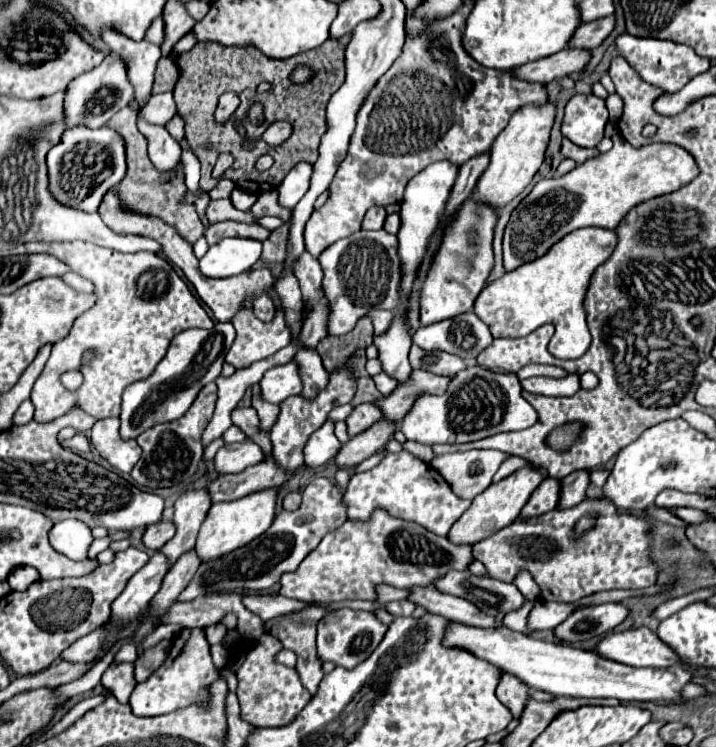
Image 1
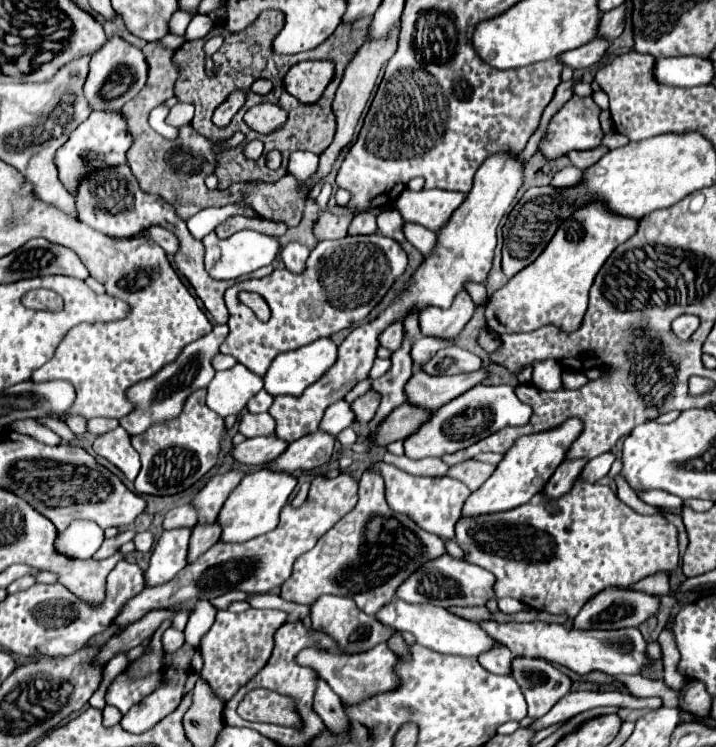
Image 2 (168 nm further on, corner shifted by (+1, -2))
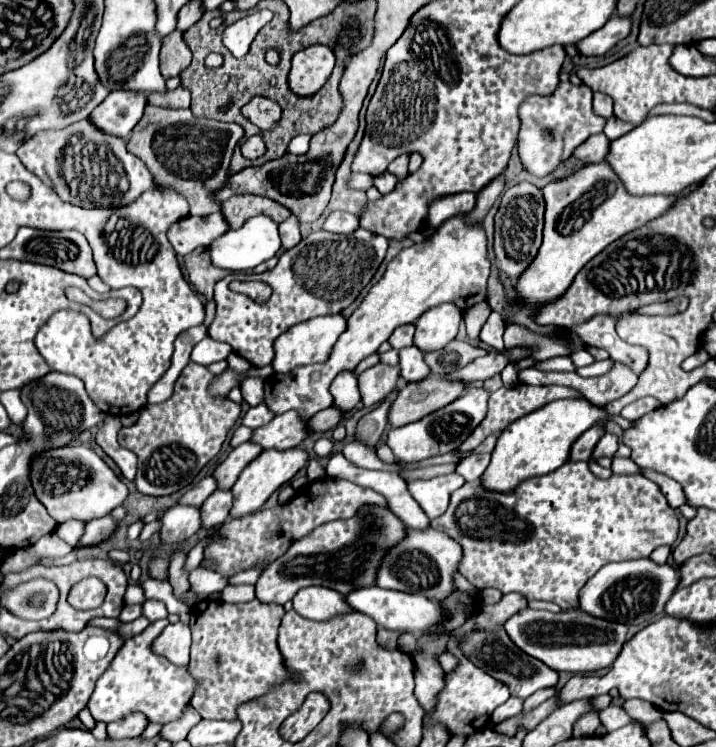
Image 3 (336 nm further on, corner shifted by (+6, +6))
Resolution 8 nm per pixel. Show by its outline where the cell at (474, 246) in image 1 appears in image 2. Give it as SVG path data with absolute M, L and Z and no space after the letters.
M467 291L457 293L449 309L423 309L419 313L421 335L453 339L463 331L465 323L473 315L473 309L475 309L475 303Z

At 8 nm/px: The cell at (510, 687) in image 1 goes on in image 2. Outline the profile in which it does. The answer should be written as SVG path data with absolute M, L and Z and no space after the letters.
M495 649L491 653L485 653L481 655L479 663L489 671L489 673L495 673L495 675L511 675L511 661L513 661L513 653L509 649Z

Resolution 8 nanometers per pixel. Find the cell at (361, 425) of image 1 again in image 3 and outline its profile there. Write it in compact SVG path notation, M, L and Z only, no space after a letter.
M378 363L360 373L358 381L364 407L376 405L384 401L390 393L394 393L398 389L398 379L400 379L400 369L396 365L386 365L386 363Z

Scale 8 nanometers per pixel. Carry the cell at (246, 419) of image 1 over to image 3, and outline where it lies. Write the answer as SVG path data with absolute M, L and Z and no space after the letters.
M260 403L260 405L248 409L248 413L246 413L244 419L242 419L242 425L250 427L250 429L258 429L258 427L270 423L272 419L274 419L274 413L272 413L264 403Z

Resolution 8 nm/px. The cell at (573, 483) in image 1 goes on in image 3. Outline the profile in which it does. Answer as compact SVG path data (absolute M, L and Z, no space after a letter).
M604 433L604 437L596 443L596 449L594 449L594 459L596 457L614 457L618 449L618 437L612 435L612 433Z

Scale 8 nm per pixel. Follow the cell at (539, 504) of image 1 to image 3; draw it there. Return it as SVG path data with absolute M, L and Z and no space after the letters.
M594 425L588 431L582 433L582 437L578 437L578 441L572 445L572 453L570 453L570 461L588 461L592 457L594 445L598 443L598 439L604 435L604 425Z

